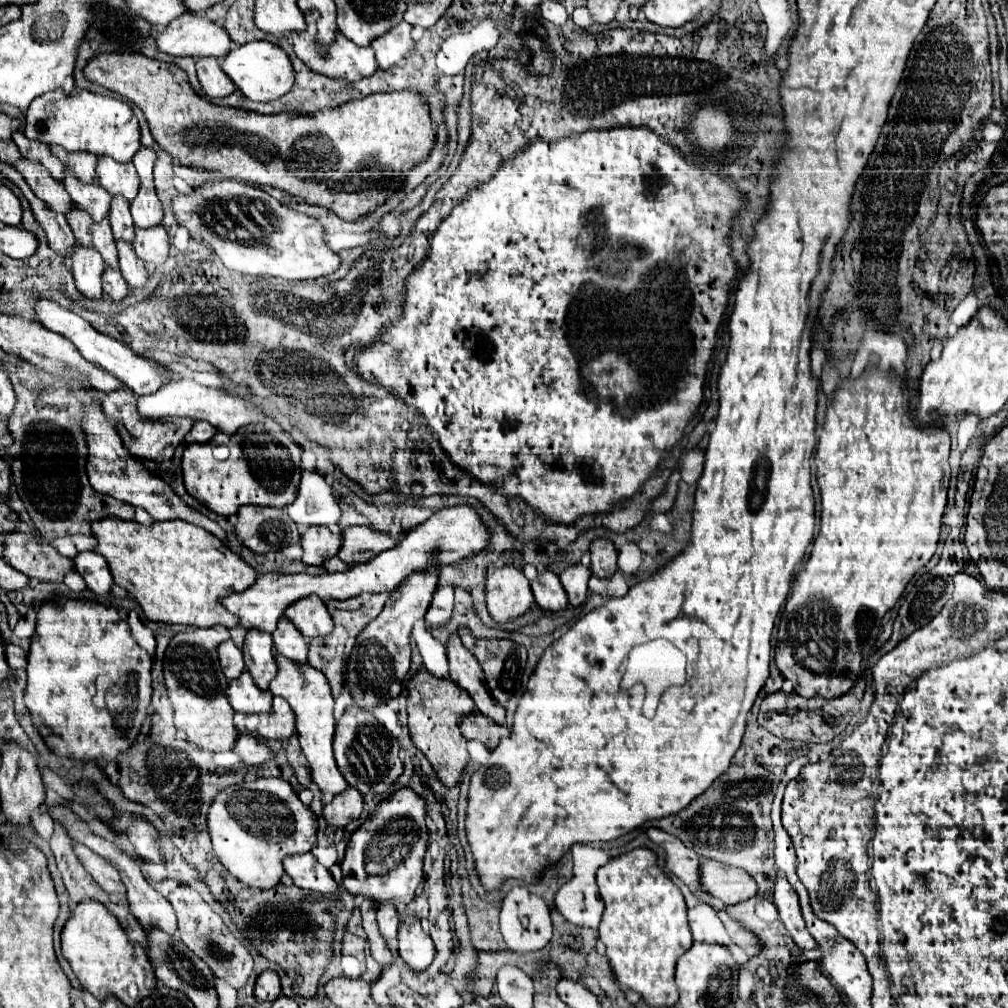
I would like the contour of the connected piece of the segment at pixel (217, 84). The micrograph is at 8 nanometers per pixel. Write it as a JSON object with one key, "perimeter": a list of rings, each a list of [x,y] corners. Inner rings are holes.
{"perimeter":[[[215,57],[197,59],[197,77],[201,81],[205,95],[211,97],[211,99],[227,97],[235,91],[233,81],[223,73],[219,59],[215,59]]]}

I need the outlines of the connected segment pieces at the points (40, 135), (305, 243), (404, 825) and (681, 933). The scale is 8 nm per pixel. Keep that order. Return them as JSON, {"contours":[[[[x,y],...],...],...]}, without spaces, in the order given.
{"contours":[[[[59,89],[39,95],[25,113],[25,135],[47,145],[57,143],[67,151],[89,151],[109,155],[119,163],[127,163],[141,147],[141,131],[133,109],[117,99],[95,95],[85,89],[75,89],[65,95]]],[[[239,181],[205,183],[195,187],[191,195],[177,195],[173,199],[173,213],[179,225],[191,233],[201,233],[227,269],[239,273],[307,281],[329,277],[341,265],[339,255],[323,239],[325,229],[315,217],[297,213],[263,189]]],[[[403,787],[383,799],[351,835],[341,863],[343,887],[353,895],[365,895],[375,903],[409,903],[423,881],[423,857],[427,847],[425,801],[411,787]]],[[[635,849],[621,857],[611,859],[597,871],[599,895],[605,901],[605,913],[599,925],[599,939],[607,949],[607,957],[613,965],[617,981],[629,989],[643,995],[651,1007],[675,1005],[679,1001],[679,991],[675,985],[675,963],[691,947],[691,931],[687,925],[687,905],[679,887],[665,875],[657,865],[657,853],[651,849]]]]}

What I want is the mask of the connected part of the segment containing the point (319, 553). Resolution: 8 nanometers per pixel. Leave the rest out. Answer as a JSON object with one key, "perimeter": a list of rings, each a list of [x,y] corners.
{"perimeter":[[[309,527],[301,535],[303,563],[323,565],[327,559],[339,553],[341,543],[343,543],[341,533],[333,533],[327,527]]]}

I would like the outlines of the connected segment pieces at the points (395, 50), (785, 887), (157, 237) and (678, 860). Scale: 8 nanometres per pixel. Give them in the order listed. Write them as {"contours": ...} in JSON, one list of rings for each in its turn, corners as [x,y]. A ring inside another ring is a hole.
{"contours":[[[[401,21],[391,33],[385,33],[383,37],[375,37],[371,41],[371,47],[377,57],[377,65],[381,69],[389,69],[393,65],[399,65],[401,59],[411,51],[413,41],[411,41],[411,25]]],[[[779,877],[777,883],[775,883],[773,899],[775,899],[775,905],[779,909],[779,917],[781,917],[783,925],[785,925],[785,929],[791,933],[793,941],[803,949],[817,949],[815,939],[807,931],[805,921],[801,917],[799,897],[797,897],[795,889],[783,877]]],[[[157,225],[155,229],[135,227],[133,249],[145,263],[161,265],[169,253],[169,237],[165,227],[163,225]]],[[[649,829],[647,835],[665,849],[667,853],[667,867],[671,873],[675,873],[693,893],[705,893],[701,881],[699,881],[699,865],[701,865],[701,857],[685,847],[677,837],[661,831],[661,829]]]]}

